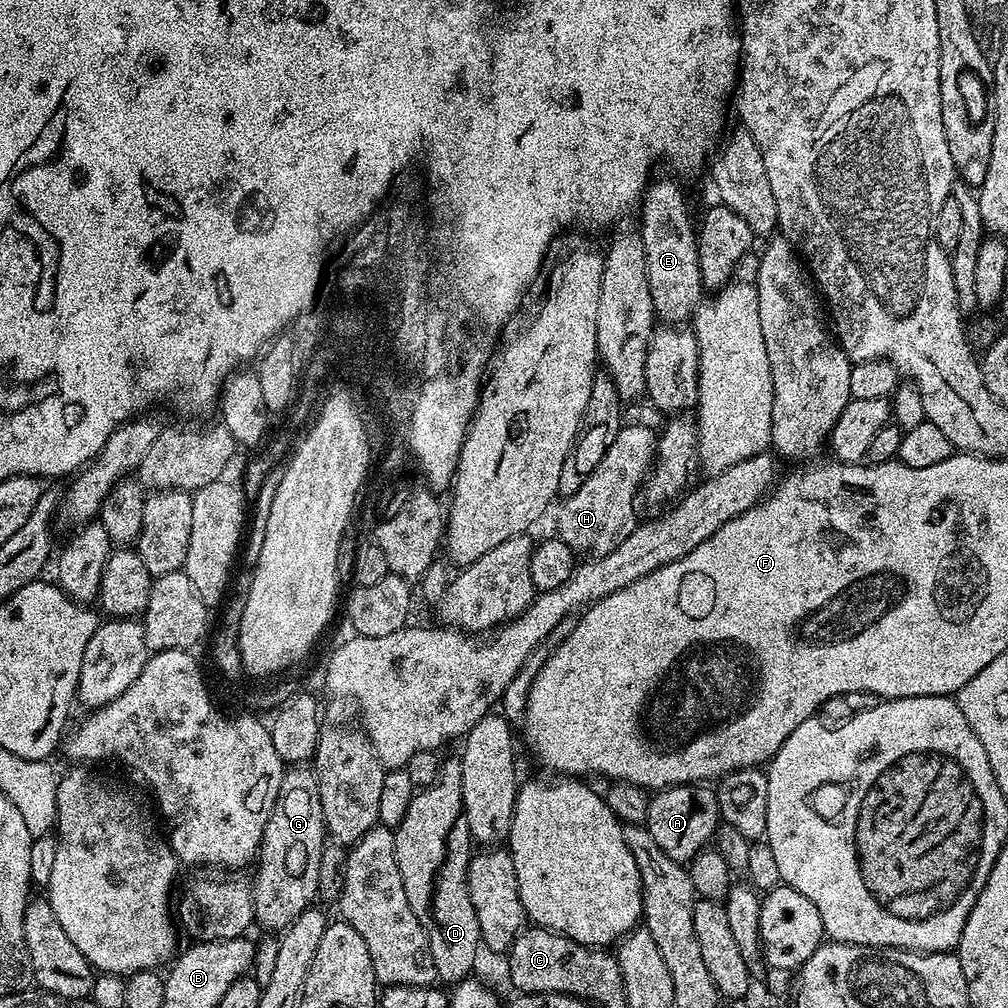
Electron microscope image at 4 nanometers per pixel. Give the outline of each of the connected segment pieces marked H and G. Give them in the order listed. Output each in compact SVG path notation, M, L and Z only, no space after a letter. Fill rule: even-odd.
M625 423L610 442L606 450L606 458L598 462L598 466L574 490L574 494L563 497L560 509L556 512L556 532L559 539L571 546L572 551L588 558L610 554L626 538L638 523L636 517L636 496L641 495L642 485L652 470L656 458L656 442L658 436L644 424Z
M306 766L287 769L282 786L279 788L278 798L275 800L274 810L267 820L262 843L266 846L266 850L278 850L278 866L280 864L286 866L284 856L296 858L296 882L290 882L290 886L287 887L282 883L282 887L279 887L282 896L277 896L278 903L272 910L265 910L263 914L255 917L259 925L277 932L283 931L307 910L304 904L312 906L315 903L319 888L320 856L326 837L327 828L325 816L322 814L321 794L318 792L315 771ZM304 860L306 866L302 866Z

